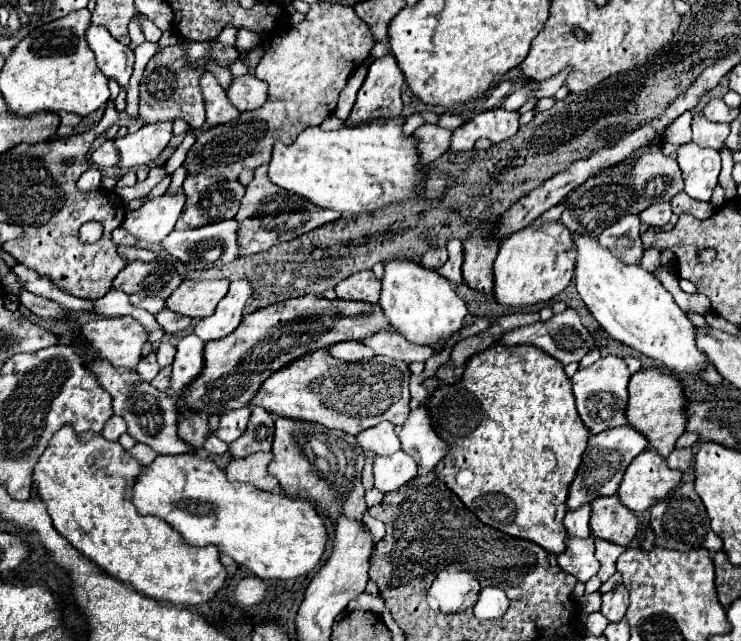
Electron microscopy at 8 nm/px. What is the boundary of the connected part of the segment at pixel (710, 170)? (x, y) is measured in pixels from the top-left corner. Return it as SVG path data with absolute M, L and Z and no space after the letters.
M685 143L677 151L677 163L683 171L683 191L697 201L711 201L721 171L719 153L715 149L701 149L695 143Z

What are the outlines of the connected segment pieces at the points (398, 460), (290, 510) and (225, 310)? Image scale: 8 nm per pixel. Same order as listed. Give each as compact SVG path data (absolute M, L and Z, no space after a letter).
M401 449L387 457L375 455L373 475L375 475L375 487L383 493L389 493L417 475L417 463Z
M197 453L159 455L133 487L133 503L141 515L157 515L177 529L191 545L215 545L261 579L295 579L317 567L327 545L327 527L307 499L267 493L251 483L231 483L227 475L207 457Z
M245 279L233 281L225 299L219 301L219 305L215 309L215 315L201 319L195 325L195 333L203 341L223 339L229 333L233 333L237 329L237 325L241 323L241 317L243 317L241 311L243 311L245 303L251 295L253 295L253 289L251 289L249 281L245 281Z

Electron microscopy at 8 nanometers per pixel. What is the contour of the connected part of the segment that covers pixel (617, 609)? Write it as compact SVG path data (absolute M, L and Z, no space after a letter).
M619 585L615 587L613 591L605 593L603 595L603 607L601 607L601 613L611 621L611 623L617 623L625 617L625 611L629 607L629 591Z

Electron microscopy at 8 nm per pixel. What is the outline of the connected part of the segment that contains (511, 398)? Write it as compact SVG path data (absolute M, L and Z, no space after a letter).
M491 345L489 349L473 355L465 367L465 373L463 373L463 379L461 383L455 383L455 385L445 385L445 387L439 387L431 397L429 397L429 411L431 411L431 417L433 417L433 425L435 425L435 431L439 433L441 439L445 439L449 443L449 455L437 465L435 473L447 483L447 487L463 499L463 503L489 527L493 529L499 529L501 533L505 535L511 535L511 537L517 537L517 539L525 539L525 541L531 541L531 543L537 543L539 547L543 547L545 551L553 553L553 555L561 555L561 551L565 551L565 539L567 539L567 531L563 527L563 517L567 513L567 507L565 507L565 499L567 499L567 491L569 491L569 483L573 481L575 473L577 473L577 467L581 465L581 455L587 447L587 439L589 439L589 431L585 429L585 425L581 423L579 415L577 415L577 409L575 409L575 397L573 397L573 391L571 391L571 381L569 377L565 375L563 371L563 365L553 359L551 355L545 355L541 349L533 347L533 345L515 345L515 347L509 347L509 345Z

